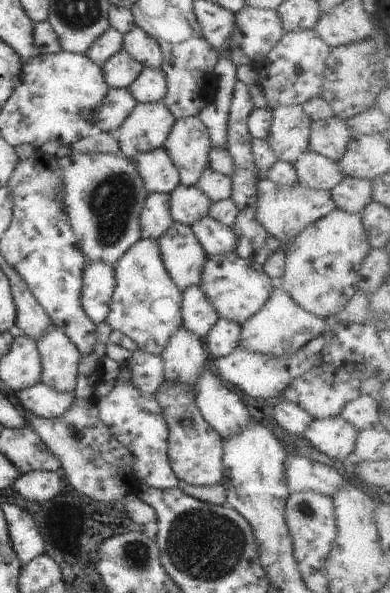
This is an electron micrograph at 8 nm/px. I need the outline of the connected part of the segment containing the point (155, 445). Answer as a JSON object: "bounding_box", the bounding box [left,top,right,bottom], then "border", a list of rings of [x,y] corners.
{"bounding_box":[92,381,180,490],"border":[[[114,381],[113,385],[106,397],[92,398],[96,401],[101,420],[133,457],[135,476],[140,482],[159,490],[176,488],[180,481],[171,470],[168,459],[169,431],[162,408],[155,400],[154,394],[132,385],[132,382]]]}

